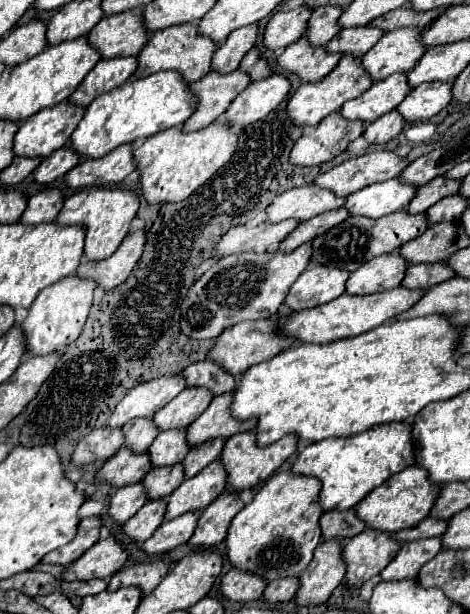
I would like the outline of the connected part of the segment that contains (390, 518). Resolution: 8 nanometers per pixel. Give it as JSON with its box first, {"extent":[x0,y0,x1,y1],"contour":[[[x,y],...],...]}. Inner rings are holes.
{"extent":[355,466,439,532],"contour":[[[409,466],[389,480],[385,480],[381,486],[371,490],[357,506],[355,512],[359,512],[359,518],[365,522],[367,528],[379,530],[379,532],[399,532],[405,528],[413,528],[419,524],[431,510],[431,504],[435,502],[439,492],[439,486],[431,484],[427,480],[427,472],[419,466]]]}

